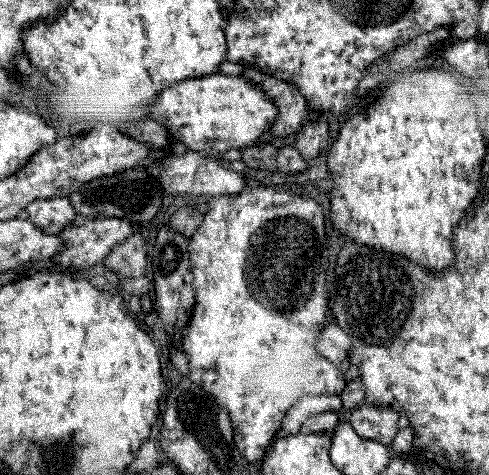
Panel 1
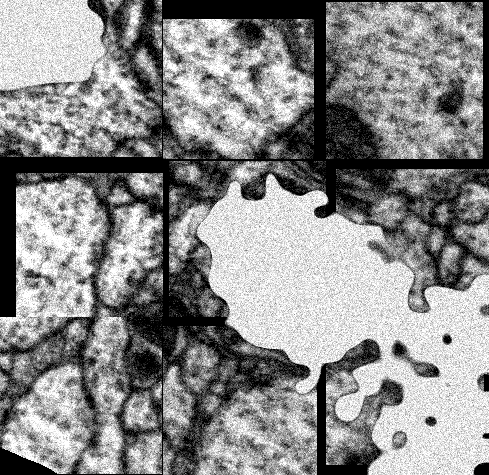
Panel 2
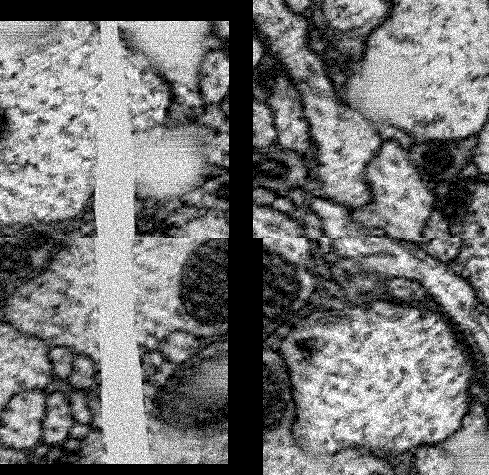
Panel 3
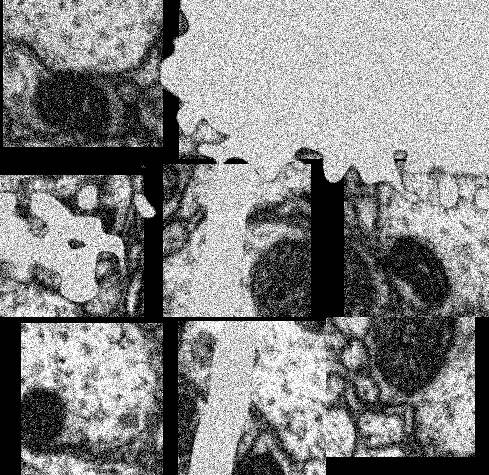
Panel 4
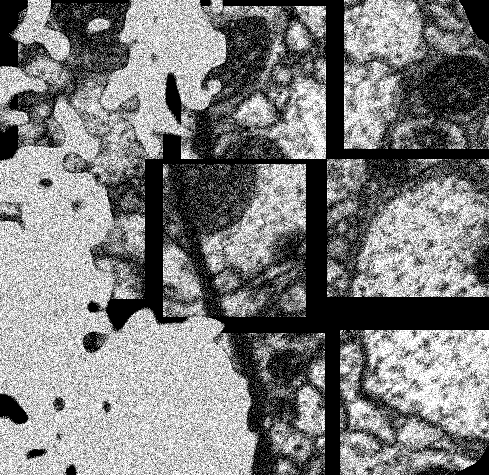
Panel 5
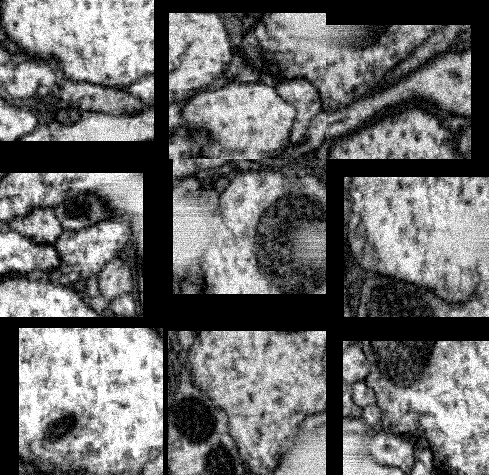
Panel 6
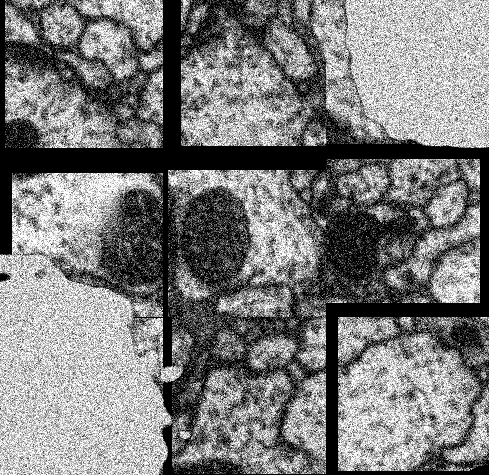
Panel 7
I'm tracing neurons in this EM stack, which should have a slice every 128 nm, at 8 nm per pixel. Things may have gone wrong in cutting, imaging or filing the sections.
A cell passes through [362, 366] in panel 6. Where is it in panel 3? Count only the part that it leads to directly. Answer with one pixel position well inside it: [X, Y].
[177, 347]

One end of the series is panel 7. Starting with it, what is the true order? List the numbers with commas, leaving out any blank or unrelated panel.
7, 2, 1, 6, 3, 5, 4

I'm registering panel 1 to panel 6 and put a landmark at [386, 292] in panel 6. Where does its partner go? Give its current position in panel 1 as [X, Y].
[369, 274]

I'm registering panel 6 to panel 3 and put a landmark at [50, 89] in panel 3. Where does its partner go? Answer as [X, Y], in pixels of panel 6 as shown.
[49, 358]

